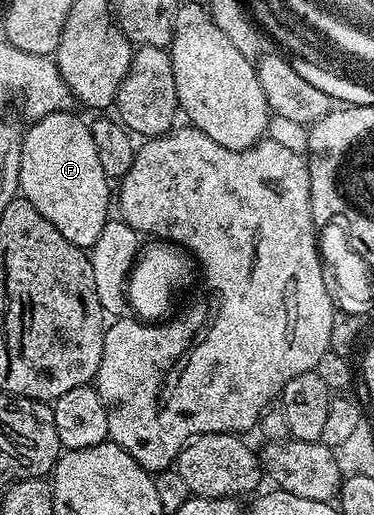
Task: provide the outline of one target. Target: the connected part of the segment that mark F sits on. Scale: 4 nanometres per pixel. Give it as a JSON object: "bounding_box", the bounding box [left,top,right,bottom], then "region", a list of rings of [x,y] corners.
{"bounding_box":[19,112,113,248],"region":[[[60,112],[44,118],[36,118],[26,127],[21,152],[21,176],[19,189],[22,197],[33,204],[65,240],[74,246],[89,248],[101,236],[101,228],[109,220],[107,209],[113,206],[113,186],[101,168],[101,160],[97,160],[97,147],[93,145],[90,125],[75,115],[75,112]]]}

